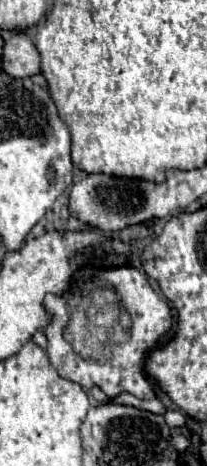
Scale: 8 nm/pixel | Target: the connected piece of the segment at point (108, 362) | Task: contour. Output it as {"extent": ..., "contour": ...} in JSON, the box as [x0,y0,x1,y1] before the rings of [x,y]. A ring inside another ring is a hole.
{"extent":[43,265,173,399],"contour":[[[85,265],[75,273],[71,289],[65,291],[63,297],[49,293],[43,307],[51,313],[51,321],[45,327],[49,361],[61,377],[85,389],[97,385],[111,399],[121,393],[133,393],[141,399],[155,397],[153,385],[145,377],[143,361],[151,349],[161,345],[173,319],[171,309],[159,299],[137,267],[95,269]],[[117,293],[129,313],[117,305]]]}

